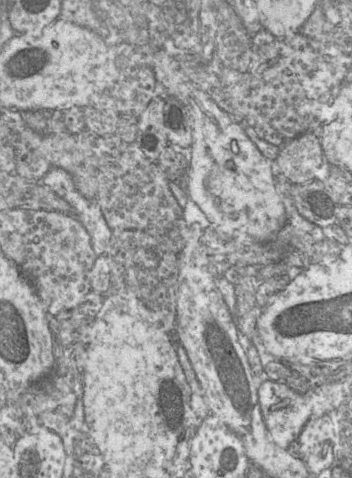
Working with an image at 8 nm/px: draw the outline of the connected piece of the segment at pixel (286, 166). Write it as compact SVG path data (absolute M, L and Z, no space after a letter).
M305 132L280 147L274 164L292 184L327 179L329 164L325 160L320 138L310 132Z

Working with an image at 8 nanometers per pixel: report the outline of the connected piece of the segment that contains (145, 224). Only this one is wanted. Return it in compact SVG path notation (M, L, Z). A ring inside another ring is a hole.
M136 143L126 144L115 159L105 159L98 169L97 201L111 230L139 229L153 236L164 235L184 215L169 188L169 180Z

